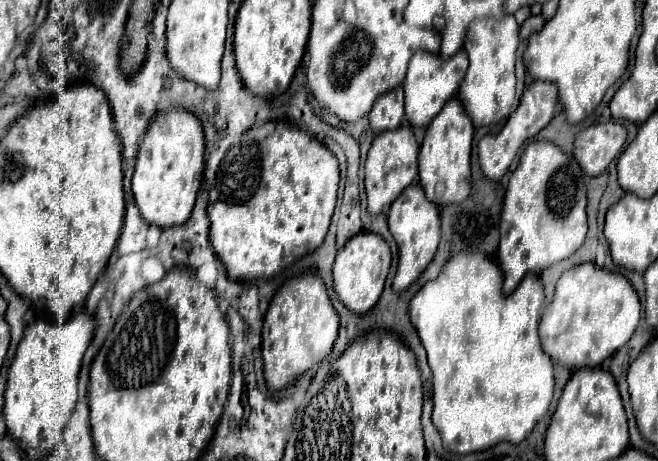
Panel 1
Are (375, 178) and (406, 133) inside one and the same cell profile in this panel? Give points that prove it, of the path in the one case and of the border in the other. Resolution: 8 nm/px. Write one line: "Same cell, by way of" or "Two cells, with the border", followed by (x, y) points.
Same cell, by way of (383, 140)

